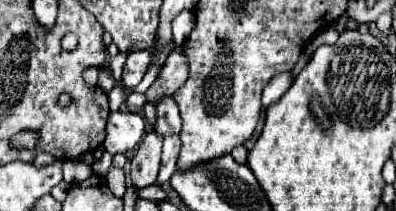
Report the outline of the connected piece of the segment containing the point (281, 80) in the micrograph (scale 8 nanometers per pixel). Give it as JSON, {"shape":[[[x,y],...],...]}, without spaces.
{"shape":[[[288,71],[288,73],[278,73],[276,77],[272,77],[270,83],[268,83],[268,85],[264,87],[264,91],[262,91],[262,105],[268,107],[270,103],[278,101],[280,95],[282,95],[286,89],[290,89],[292,81],[294,81],[294,73],[292,73],[292,71]]]}

